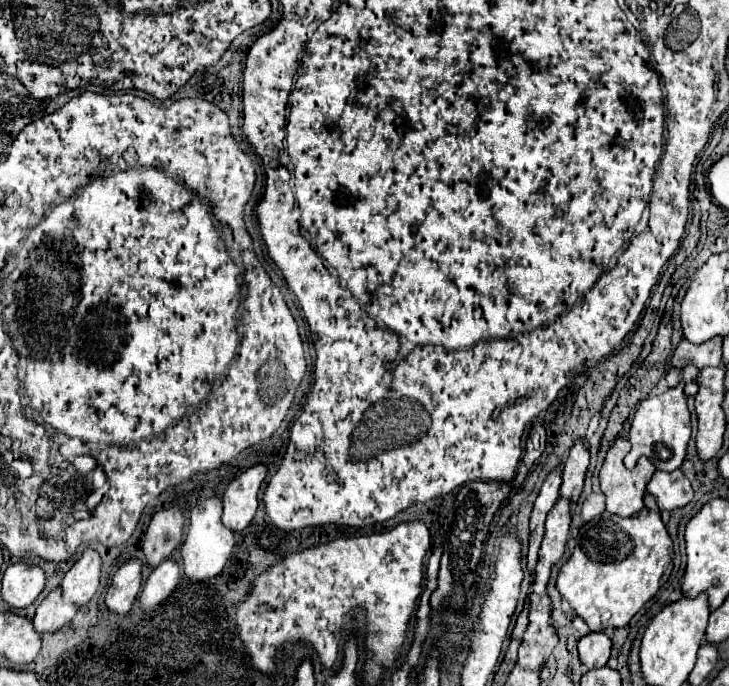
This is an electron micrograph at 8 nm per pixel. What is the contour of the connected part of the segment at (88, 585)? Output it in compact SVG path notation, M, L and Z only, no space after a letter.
M88 546L62 578L66 602L72 602L76 606L90 602L100 584L100 564L100 554L92 546Z

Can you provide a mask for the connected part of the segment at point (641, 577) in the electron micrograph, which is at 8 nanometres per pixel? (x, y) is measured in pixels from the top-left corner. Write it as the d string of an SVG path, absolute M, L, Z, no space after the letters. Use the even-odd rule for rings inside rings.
M646 494L644 508L630 518L602 512L586 522L580 532L574 552L560 568L556 588L592 632L602 632L608 626L626 626L630 618L658 592L672 560L672 538L660 520L656 500Z

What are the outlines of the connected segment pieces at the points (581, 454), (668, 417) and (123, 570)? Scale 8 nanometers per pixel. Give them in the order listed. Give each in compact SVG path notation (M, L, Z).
M574 440L574 446L564 462L564 470L562 470L562 488L560 488L560 496L572 500L572 506L576 506L582 486L584 486L584 474L588 468L588 446L584 440Z
M680 382L676 388L670 388L668 392L660 396L648 396L638 404L638 410L632 416L628 440L632 444L630 454L624 458L624 466L630 470L638 462L640 456L646 456L652 460L656 470L678 470L682 466L682 460L686 456L686 446L690 440L690 410L686 404L684 384Z
M128 558L112 576L112 584L106 590L106 606L110 612L126 614L142 586L142 560Z

